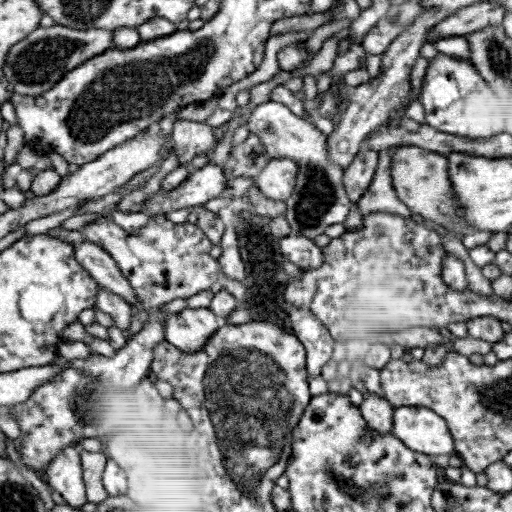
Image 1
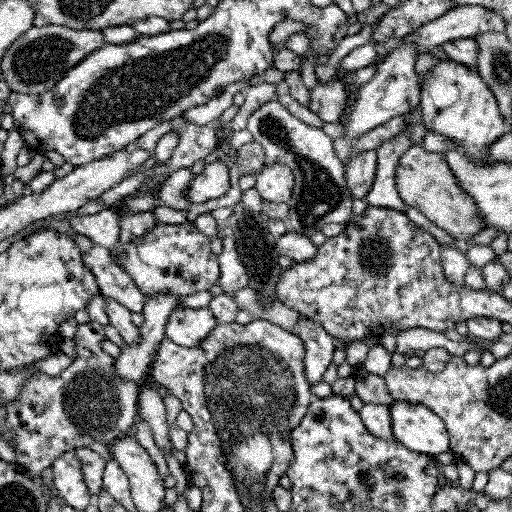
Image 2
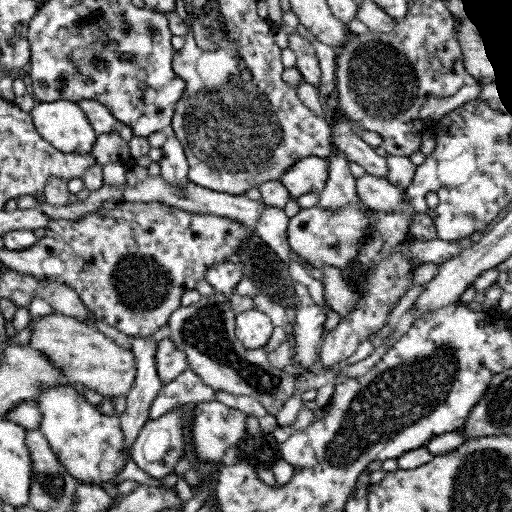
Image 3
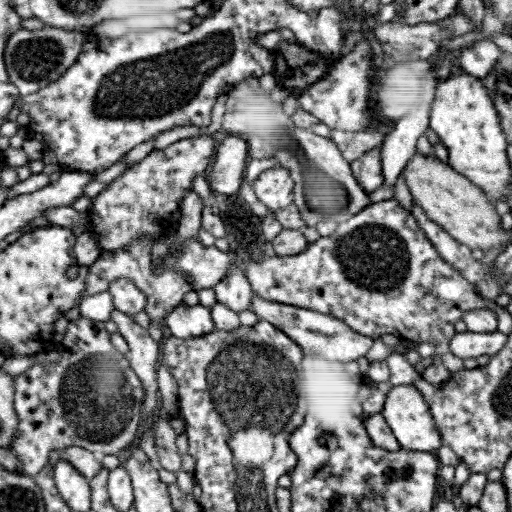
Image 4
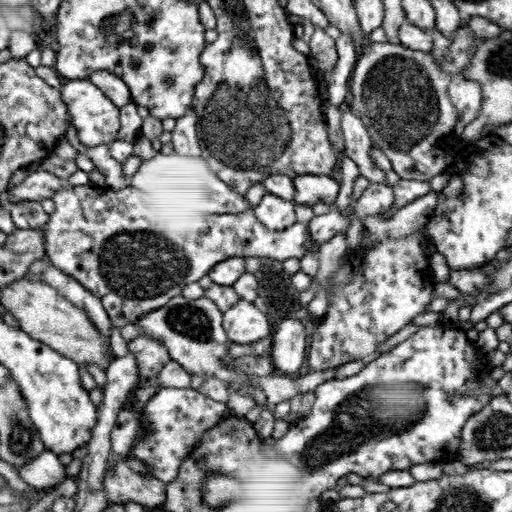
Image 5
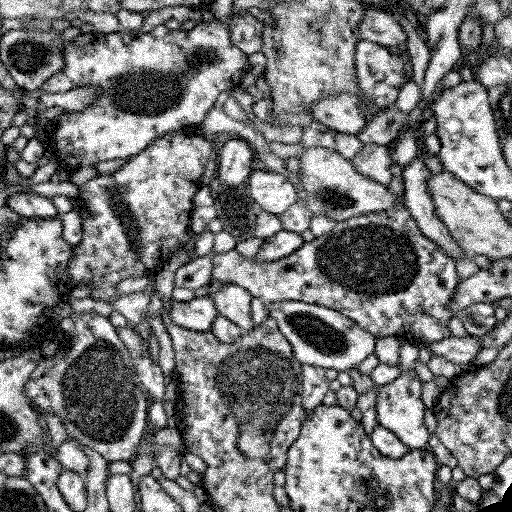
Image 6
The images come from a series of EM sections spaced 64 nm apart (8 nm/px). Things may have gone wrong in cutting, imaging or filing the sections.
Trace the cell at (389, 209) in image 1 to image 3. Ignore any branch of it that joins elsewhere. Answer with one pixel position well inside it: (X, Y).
(147, 384)

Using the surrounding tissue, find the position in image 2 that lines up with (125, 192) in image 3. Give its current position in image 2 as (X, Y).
(370, 347)

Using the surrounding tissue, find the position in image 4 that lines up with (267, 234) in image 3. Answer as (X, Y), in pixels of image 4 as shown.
(240, 275)

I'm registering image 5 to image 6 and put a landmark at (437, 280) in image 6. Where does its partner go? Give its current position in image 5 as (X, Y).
(74, 249)

